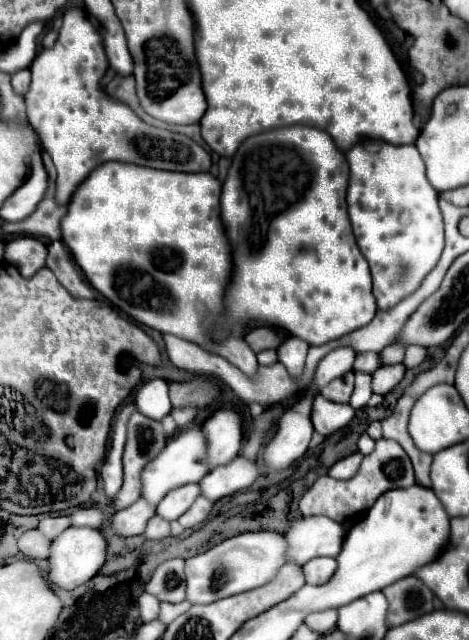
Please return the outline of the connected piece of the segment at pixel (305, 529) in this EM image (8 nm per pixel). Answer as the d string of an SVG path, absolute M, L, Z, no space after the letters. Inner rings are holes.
M301 517L285 531L289 537L289 561L305 565L315 557L337 557L347 529L329 517Z

